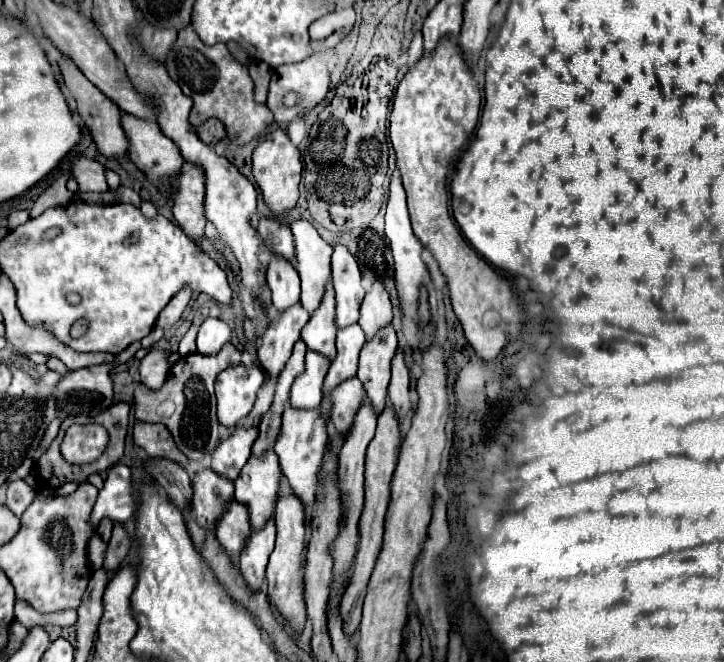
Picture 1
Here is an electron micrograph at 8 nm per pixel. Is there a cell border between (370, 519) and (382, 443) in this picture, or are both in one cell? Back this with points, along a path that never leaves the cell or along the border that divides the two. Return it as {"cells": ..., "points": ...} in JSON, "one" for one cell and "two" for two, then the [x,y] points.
{"cells":"one","points":[[379,480]]}

